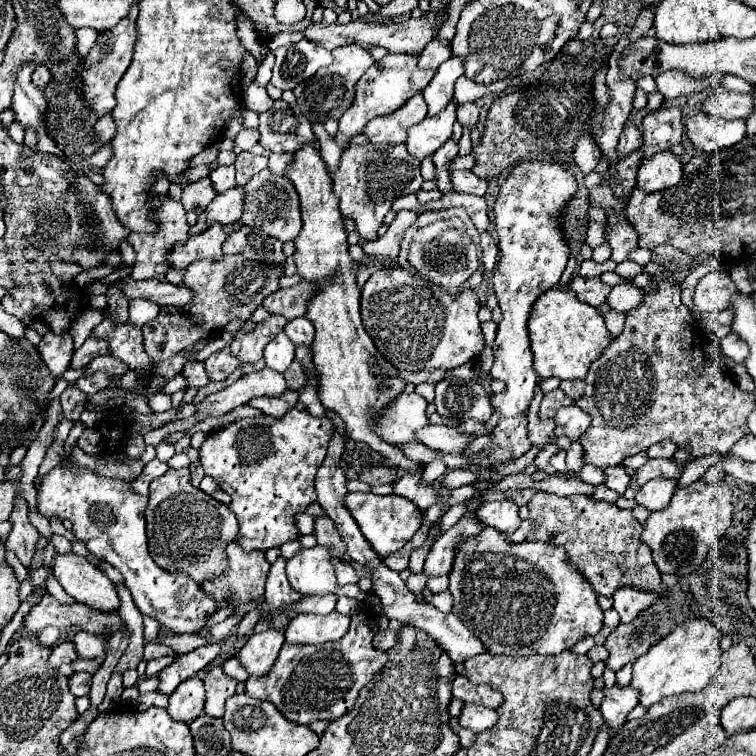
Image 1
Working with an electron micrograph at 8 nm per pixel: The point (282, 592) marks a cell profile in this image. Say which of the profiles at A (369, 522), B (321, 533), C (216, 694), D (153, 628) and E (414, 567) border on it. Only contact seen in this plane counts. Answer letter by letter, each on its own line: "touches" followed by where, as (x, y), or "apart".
A: apart
B: apart
C: apart
D: apart
E: apart

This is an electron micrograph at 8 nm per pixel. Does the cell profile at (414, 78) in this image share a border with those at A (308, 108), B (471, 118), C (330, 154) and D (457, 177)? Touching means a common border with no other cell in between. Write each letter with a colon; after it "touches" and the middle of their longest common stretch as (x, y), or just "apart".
A: touches (355, 89)
B: apart
C: touches (337, 144)
D: apart

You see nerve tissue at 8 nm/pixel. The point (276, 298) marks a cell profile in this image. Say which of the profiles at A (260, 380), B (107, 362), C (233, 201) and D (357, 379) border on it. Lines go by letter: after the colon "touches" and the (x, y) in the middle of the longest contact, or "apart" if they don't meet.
A: apart
B: apart
C: apart
D: touches (313, 295)

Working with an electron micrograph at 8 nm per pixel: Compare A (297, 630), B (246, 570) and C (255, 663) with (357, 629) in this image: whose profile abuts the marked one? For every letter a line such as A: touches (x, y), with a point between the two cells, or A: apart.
A: touches (324, 642)
B: apart
C: touches (272, 666)

